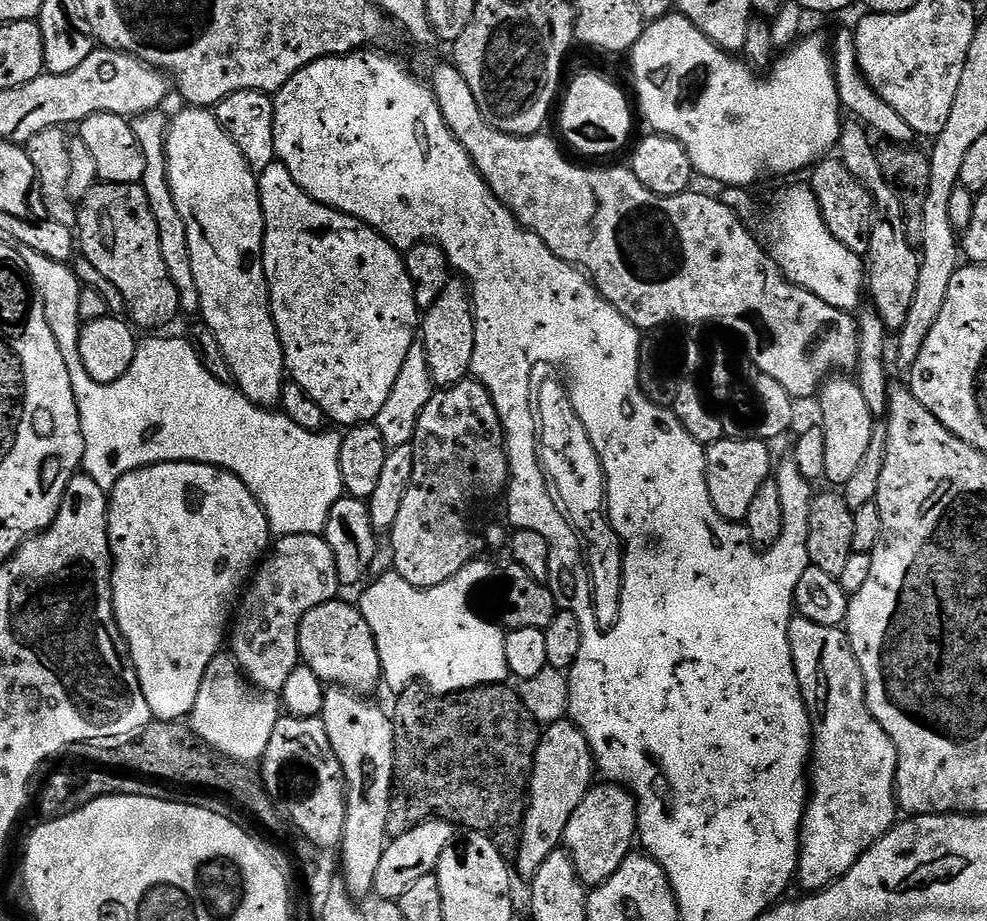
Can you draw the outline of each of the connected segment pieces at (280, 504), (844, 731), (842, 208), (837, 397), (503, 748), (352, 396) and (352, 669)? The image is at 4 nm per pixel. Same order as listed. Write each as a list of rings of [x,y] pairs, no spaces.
[[[17,243],[15,249],[16,253],[22,258],[22,262],[26,262],[26,270],[30,274],[34,286],[40,291],[42,306],[46,310],[46,322],[50,322],[50,330],[62,350],[62,362],[66,362],[66,370],[70,370],[70,386],[74,386],[74,398],[78,406],[78,418],[82,422],[82,438],[84,439],[83,475],[94,478],[94,482],[98,482],[98,486],[102,486],[104,492],[111,493],[112,487],[126,474],[130,474],[139,468],[148,468],[151,464],[183,464],[185,462],[190,464],[212,464],[215,468],[223,468],[225,472],[234,473],[244,483],[246,490],[250,490],[250,494],[254,494],[254,498],[259,502],[266,514],[268,531],[273,537],[279,538],[281,536],[293,536],[294,534],[318,536],[323,533],[326,522],[330,518],[330,510],[345,495],[342,470],[340,469],[340,442],[342,436],[339,431],[336,431],[336,433],[331,432],[331,430],[323,432],[302,430],[302,426],[297,426],[295,422],[290,422],[290,418],[284,415],[283,412],[258,407],[254,402],[247,400],[240,393],[239,388],[231,384],[218,382],[218,378],[214,378],[214,374],[210,374],[206,370],[206,366],[202,366],[198,354],[194,354],[191,343],[187,339],[141,339],[134,354],[134,362],[130,362],[130,370],[126,370],[126,374],[122,374],[122,378],[118,378],[118,382],[114,382],[113,384],[94,382],[94,378],[90,378],[90,374],[86,374],[86,366],[82,366],[82,354],[80,353],[82,321],[74,307],[74,288],[72,292],[72,284],[75,285],[77,279],[73,269],[68,264],[54,262],[54,258],[46,258],[46,254],[38,254],[38,250],[30,250],[30,246],[26,246],[25,244]]]
[[[793,615],[788,631],[790,638],[790,650],[792,651],[792,661],[796,667],[796,677],[800,683],[800,693],[804,699],[804,704],[808,708],[808,717],[812,719],[812,754],[810,757],[810,795],[808,797],[808,809],[804,811],[804,821],[800,827],[800,861],[796,867],[795,883],[804,887],[805,893],[820,892],[823,888],[829,888],[835,880],[841,880],[858,862],[858,858],[873,844],[878,843],[890,829],[895,828],[898,823],[898,805],[896,803],[896,751],[894,742],[882,730],[882,726],[870,714],[868,709],[868,695],[864,689],[864,679],[862,670],[858,666],[856,656],[852,648],[848,645],[848,638],[843,627],[831,628],[830,626],[818,626],[818,622],[810,622],[804,616]]]
[[[828,156],[819,161],[810,172],[808,185],[818,199],[823,221],[831,234],[842,242],[848,250],[861,256],[867,255],[870,246],[870,234],[875,224],[873,197],[854,176],[839,157]]]
[[[832,378],[821,387],[818,393],[818,401],[820,400],[820,416],[822,427],[824,429],[824,437],[826,438],[826,474],[824,480],[832,483],[832,486],[842,486],[846,482],[850,482],[850,477],[857,472],[858,465],[862,463],[862,457],[865,456],[867,448],[870,446],[870,438],[874,427],[874,418],[870,414],[870,409],[866,407],[866,401],[862,399],[862,390],[856,385],[855,379],[836,380]]]
[[[507,683],[482,685],[480,688],[456,692],[449,696],[437,696],[424,686],[411,686],[395,697],[396,705],[390,708],[392,728],[396,731],[396,774],[392,781],[392,805],[388,819],[389,837],[395,838],[406,834],[414,830],[414,826],[427,820],[446,820],[456,826],[465,824],[469,833],[480,832],[483,836],[488,836],[490,842],[494,842],[494,846],[504,857],[515,857],[516,849],[520,846],[520,825],[523,824],[524,812],[528,809],[528,787],[532,782],[534,754],[538,750],[542,728],[536,723],[530,710],[522,706],[519,691],[515,687],[508,687]]]
[[[279,162],[266,166],[258,174],[260,181],[260,201],[262,202],[262,214],[264,215],[264,273],[268,279],[268,297],[272,303],[272,317],[274,326],[278,330],[278,338],[282,342],[284,351],[284,367],[291,383],[302,386],[318,406],[322,406],[325,417],[336,424],[343,426],[355,426],[358,424],[371,424],[375,421],[378,410],[386,406],[386,398],[390,398],[390,390],[394,390],[394,382],[398,382],[398,373],[402,370],[402,362],[406,362],[406,354],[410,354],[410,346],[417,343],[418,325],[422,320],[421,309],[416,307],[414,298],[414,286],[410,282],[410,274],[404,265],[404,256],[401,249],[395,248],[386,238],[382,238],[379,232],[366,226],[362,221],[353,216],[342,214],[333,208],[327,208],[319,204],[314,198],[310,198],[290,178],[290,170]]]
[[[344,598],[314,606],[314,610],[302,618],[300,658],[303,667],[314,670],[325,685],[350,688],[361,694],[372,694],[368,692],[381,687],[382,673],[375,636],[359,607],[355,603],[347,604]]]

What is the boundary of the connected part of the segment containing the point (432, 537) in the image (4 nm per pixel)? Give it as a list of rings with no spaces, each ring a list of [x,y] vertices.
[[[469,378],[458,382],[452,388],[433,391],[430,402],[426,402],[426,410],[418,418],[416,427],[416,439],[411,443],[414,450],[414,478],[410,478],[410,487],[406,490],[406,498],[402,498],[402,507],[397,520],[394,521],[390,533],[392,539],[392,564],[391,567],[397,574],[401,575],[411,586],[418,588],[430,588],[442,585],[447,579],[458,574],[460,570],[466,567],[474,560],[476,552],[476,536],[468,529],[468,524],[464,521],[464,515],[468,512],[471,504],[476,504],[479,500],[492,500],[495,496],[503,497],[508,487],[508,443],[504,440],[504,427],[500,421],[498,410],[490,398],[490,394],[480,385],[480,381],[475,378]]]

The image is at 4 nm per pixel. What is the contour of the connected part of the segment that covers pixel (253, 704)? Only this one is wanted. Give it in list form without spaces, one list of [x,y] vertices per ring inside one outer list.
[[[231,654],[215,656],[204,675],[192,708],[190,727],[196,737],[214,752],[245,766],[263,760],[274,726],[280,721],[282,704],[275,695],[257,690],[242,675],[236,657]]]

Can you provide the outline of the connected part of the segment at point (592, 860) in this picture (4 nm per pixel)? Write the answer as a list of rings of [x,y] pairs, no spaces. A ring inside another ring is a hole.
[[[607,782],[597,783],[582,798],[578,810],[566,822],[563,847],[574,862],[578,878],[585,886],[604,884],[633,851],[636,831],[636,799],[627,788]]]

